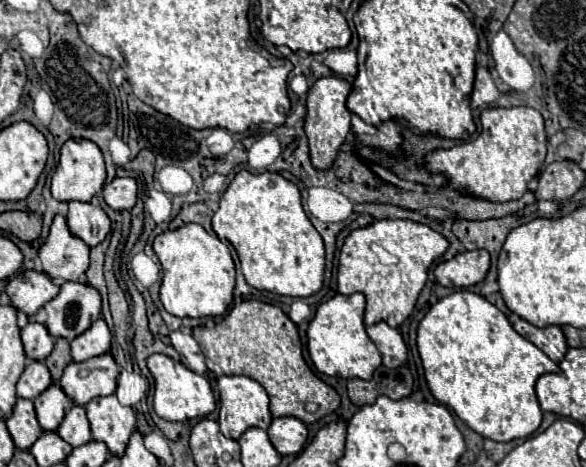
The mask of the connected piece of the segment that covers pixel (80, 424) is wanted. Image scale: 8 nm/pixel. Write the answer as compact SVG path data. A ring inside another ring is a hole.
M74 405L70 409L70 413L64 417L64 421L60 423L58 435L72 447L80 447L80 445L86 445L88 441L92 441L86 411L82 407Z

